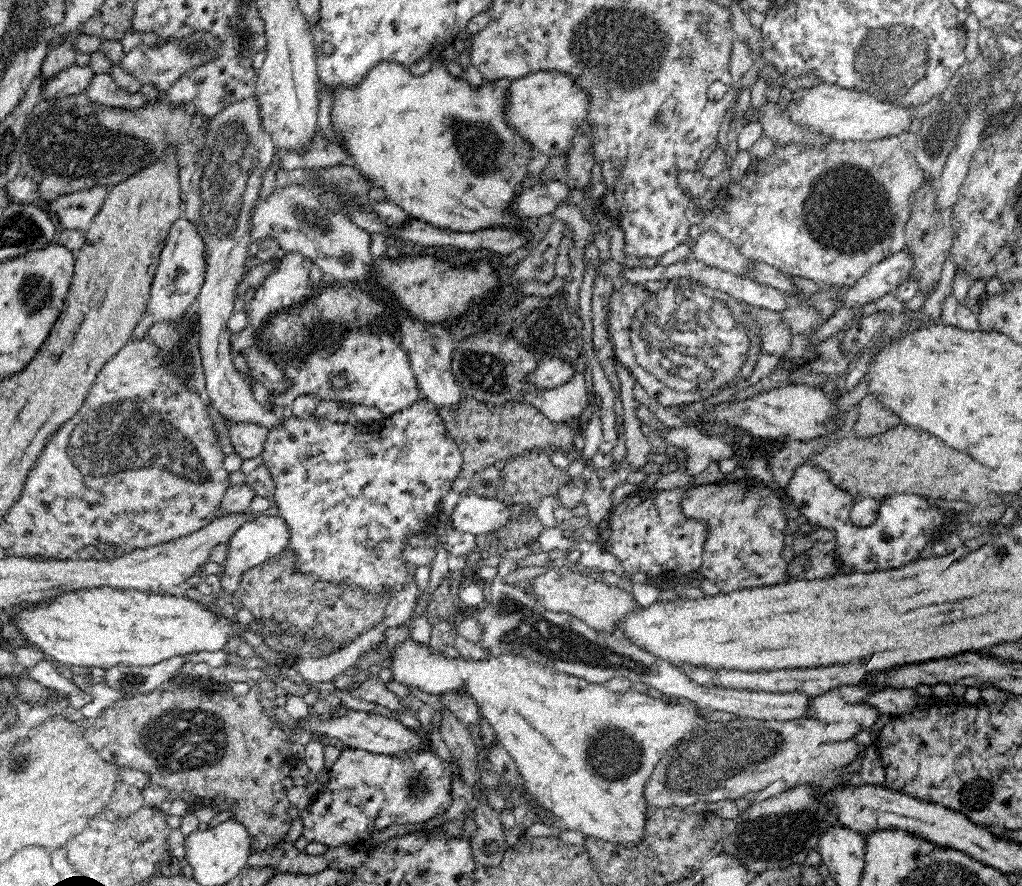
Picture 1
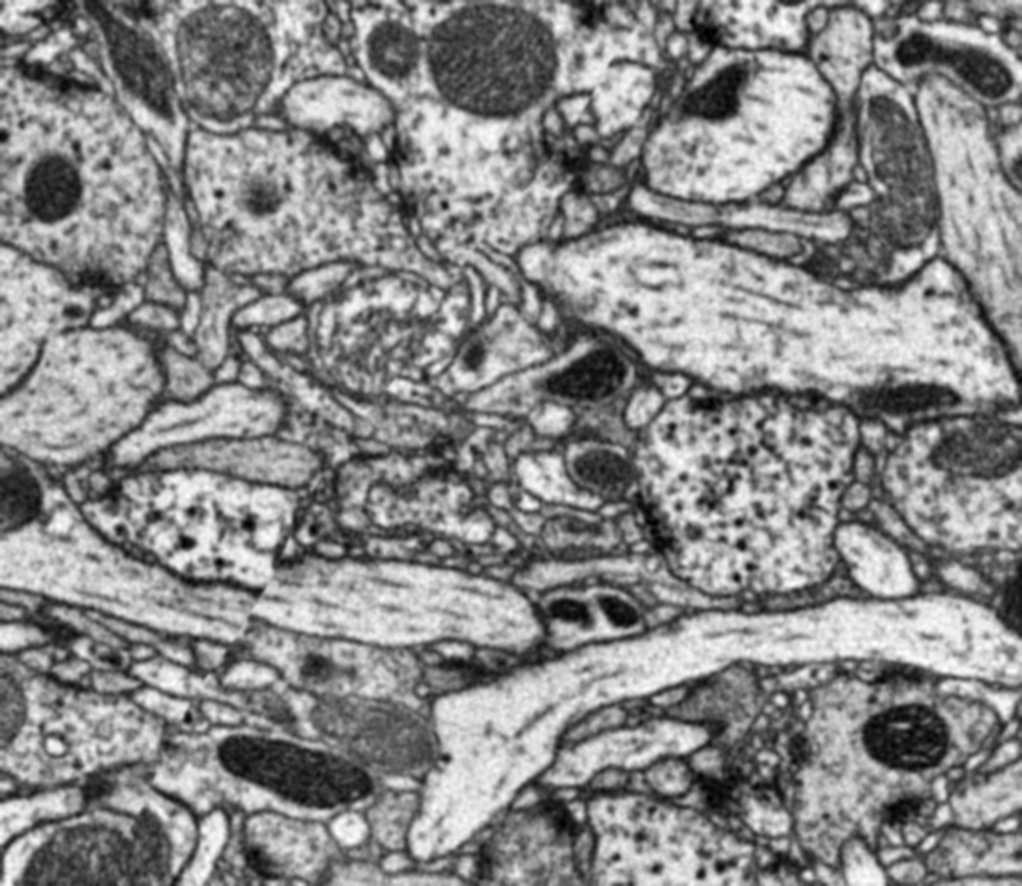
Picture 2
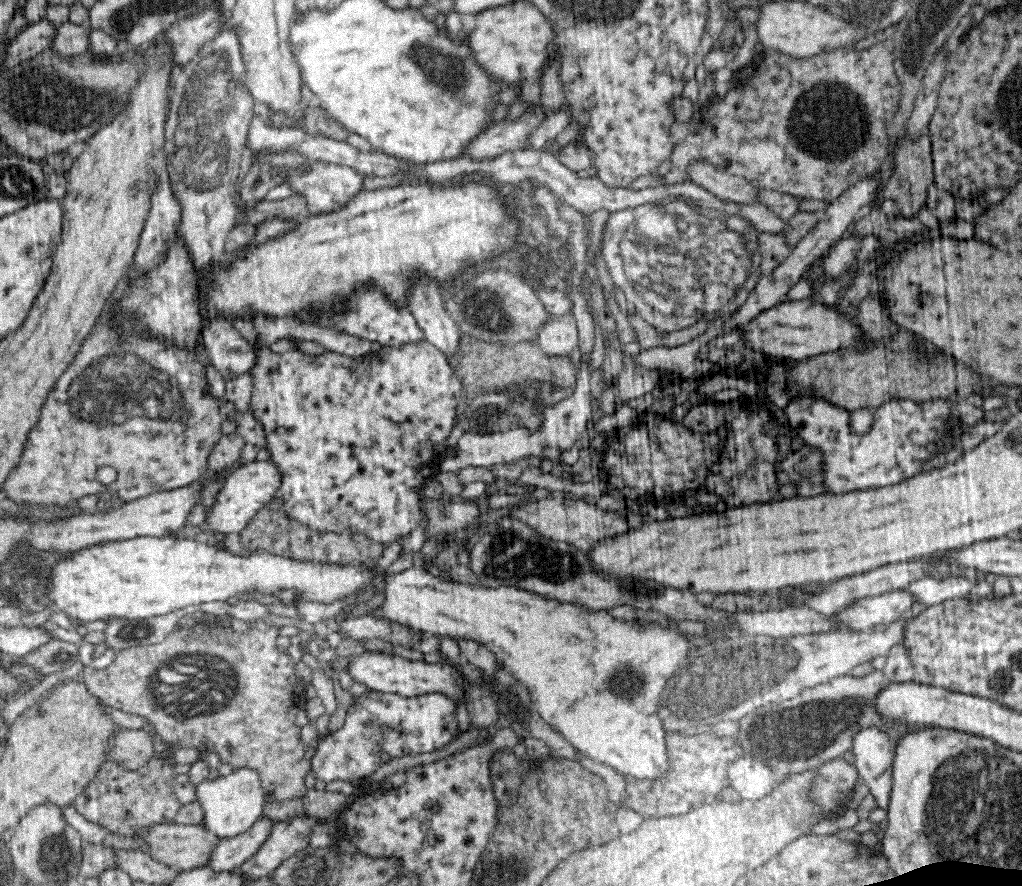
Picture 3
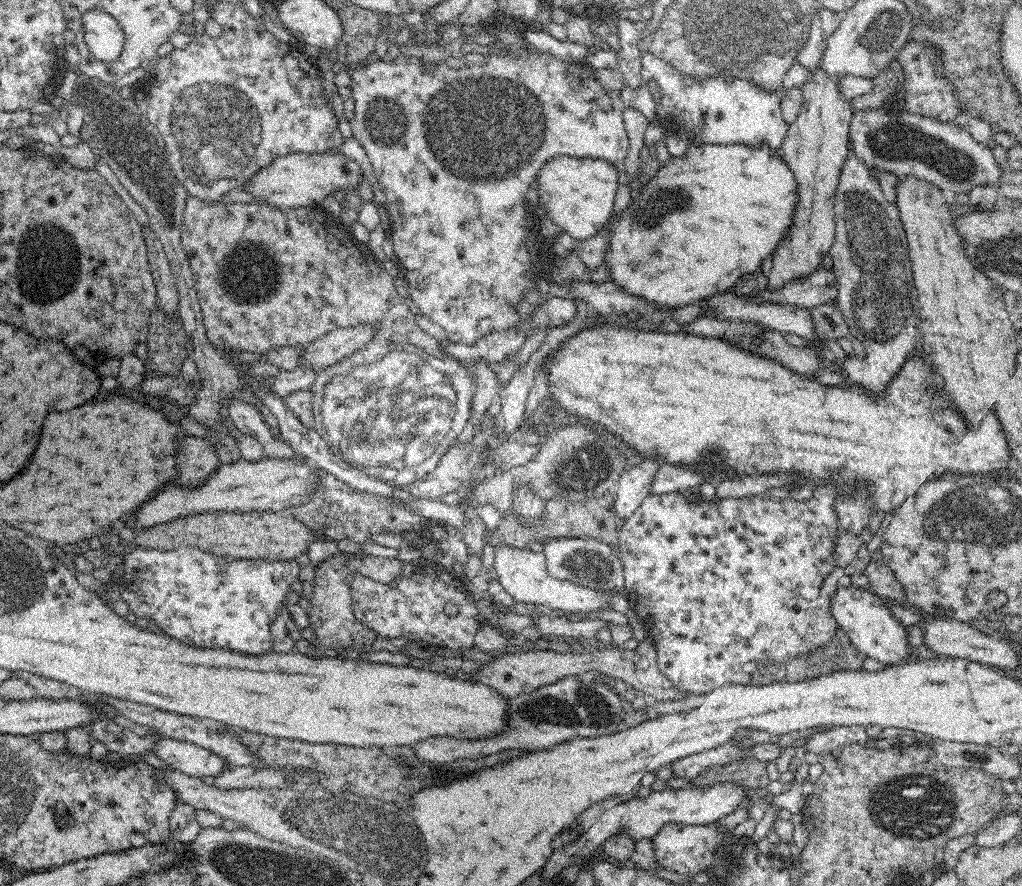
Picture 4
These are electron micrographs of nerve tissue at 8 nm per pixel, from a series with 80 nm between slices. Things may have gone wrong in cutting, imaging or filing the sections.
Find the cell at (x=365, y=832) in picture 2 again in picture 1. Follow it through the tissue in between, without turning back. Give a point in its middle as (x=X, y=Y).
(x=723, y=880)

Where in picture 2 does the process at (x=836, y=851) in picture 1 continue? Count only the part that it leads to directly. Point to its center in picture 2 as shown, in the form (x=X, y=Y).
(x=213, y=831)

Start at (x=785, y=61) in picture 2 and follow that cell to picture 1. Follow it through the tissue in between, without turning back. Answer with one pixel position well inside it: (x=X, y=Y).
(x=439, y=151)

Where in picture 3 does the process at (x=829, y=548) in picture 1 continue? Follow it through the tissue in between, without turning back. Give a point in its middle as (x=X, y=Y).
(x=804, y=467)

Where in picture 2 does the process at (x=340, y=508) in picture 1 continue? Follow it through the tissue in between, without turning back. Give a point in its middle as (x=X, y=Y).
(x=743, y=495)

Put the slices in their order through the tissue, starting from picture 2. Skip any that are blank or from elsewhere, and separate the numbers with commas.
2, 4, 3, 1

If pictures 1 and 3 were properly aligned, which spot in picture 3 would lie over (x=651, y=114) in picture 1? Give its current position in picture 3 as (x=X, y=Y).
(x=628, y=38)

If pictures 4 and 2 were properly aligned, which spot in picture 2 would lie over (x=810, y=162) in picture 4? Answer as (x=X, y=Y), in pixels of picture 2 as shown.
(x=835, y=69)

